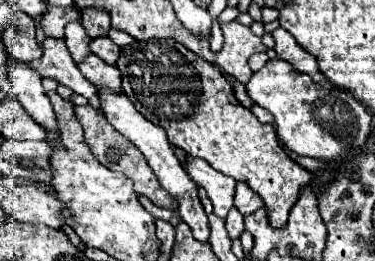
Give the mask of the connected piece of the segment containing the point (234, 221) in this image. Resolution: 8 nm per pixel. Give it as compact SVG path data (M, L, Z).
M235 207L229 211L225 223L227 223L227 233L231 239L239 239L239 235L245 231L243 229L243 215Z

